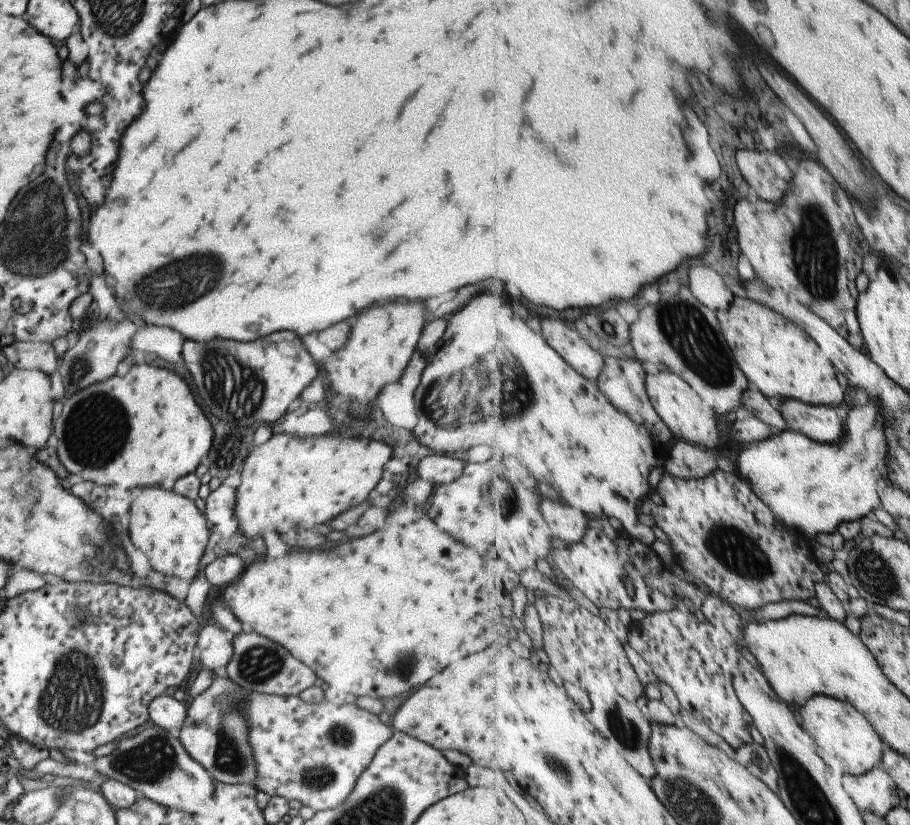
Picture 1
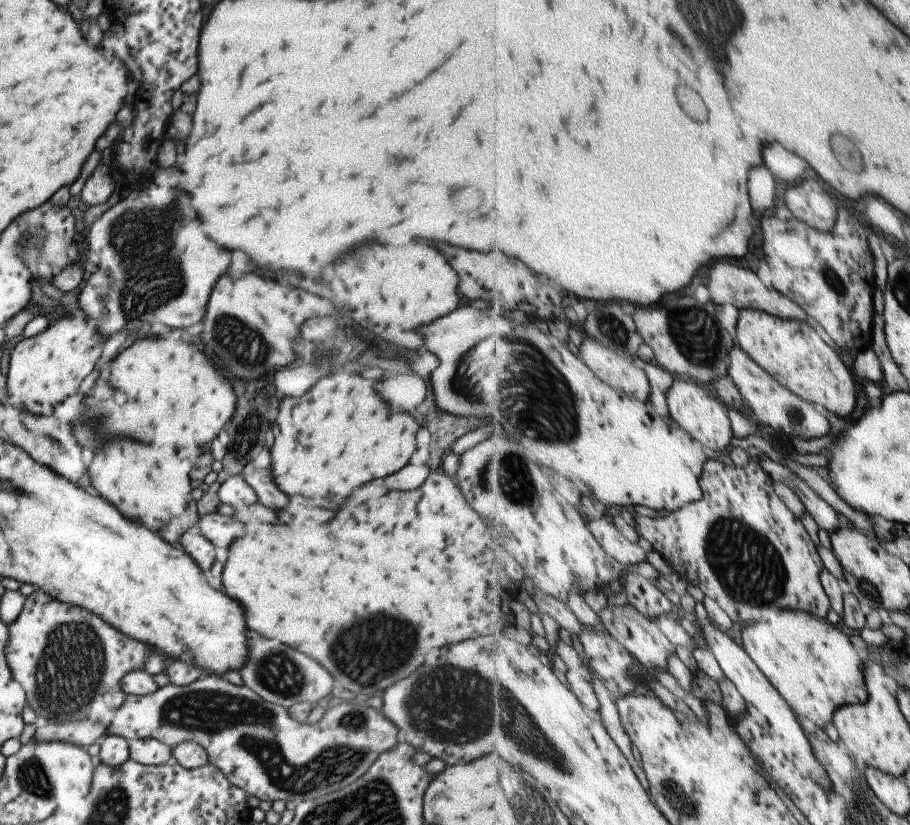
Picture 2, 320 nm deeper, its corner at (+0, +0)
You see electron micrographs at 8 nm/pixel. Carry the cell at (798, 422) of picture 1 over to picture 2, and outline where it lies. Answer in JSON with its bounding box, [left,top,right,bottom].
[728,342,833,439]

